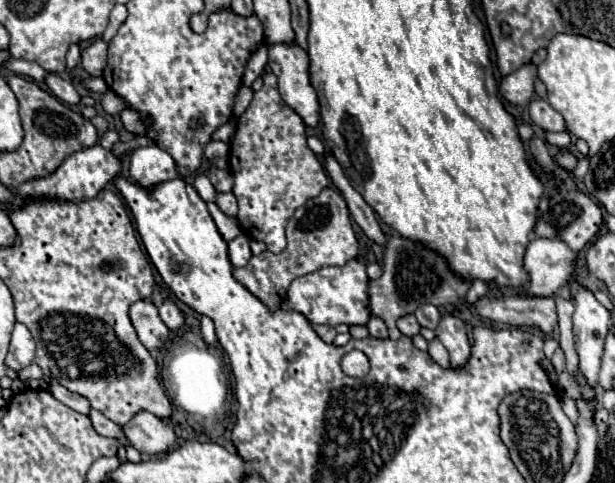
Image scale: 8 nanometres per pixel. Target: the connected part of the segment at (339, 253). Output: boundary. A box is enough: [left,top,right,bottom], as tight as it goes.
[235,188,359,310]

